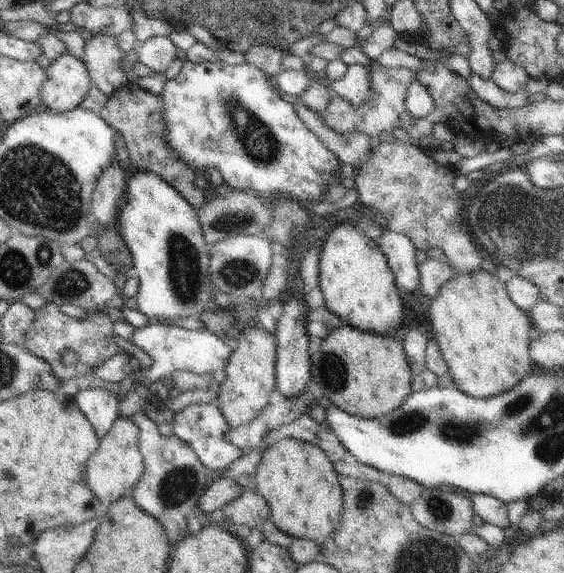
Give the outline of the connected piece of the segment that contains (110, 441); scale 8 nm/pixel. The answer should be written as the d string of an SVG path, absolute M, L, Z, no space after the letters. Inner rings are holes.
M117 416L115 423L108 429L108 432L100 439L99 447L95 453L87 460L87 481L86 485L91 491L104 503L105 506L111 505L114 501L124 497L129 489L134 488L144 472L144 457L140 452L140 427L136 421L132 420L133 416Z

